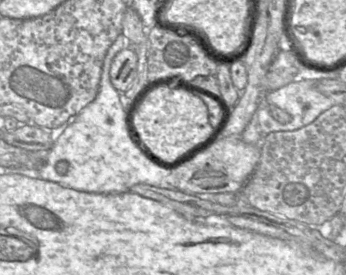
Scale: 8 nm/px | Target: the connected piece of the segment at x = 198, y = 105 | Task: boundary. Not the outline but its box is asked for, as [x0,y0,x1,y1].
[134,86,212,162]

